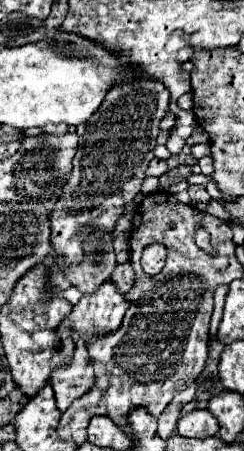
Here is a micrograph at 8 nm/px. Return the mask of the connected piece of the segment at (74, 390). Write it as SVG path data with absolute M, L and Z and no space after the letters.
M80 339L76 343L72 363L68 367L56 369L56 373L52 373L52 381L50 381L50 385L54 387L54 393L56 393L58 409L62 413L78 397L82 397L84 393L88 393L94 387L94 373L90 373L90 371L92 371L92 365L90 365L90 355L86 351L86 341Z

